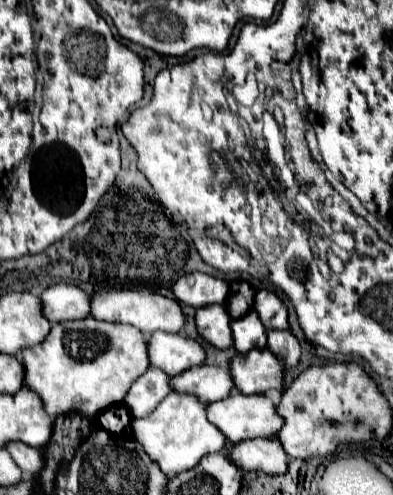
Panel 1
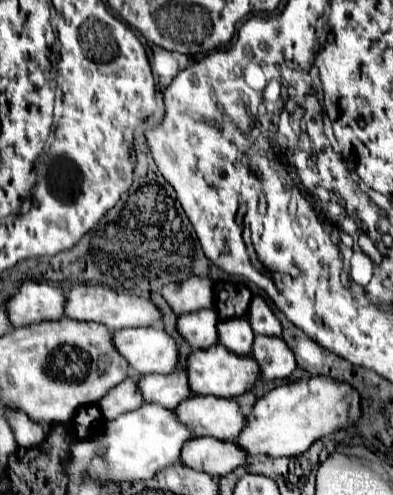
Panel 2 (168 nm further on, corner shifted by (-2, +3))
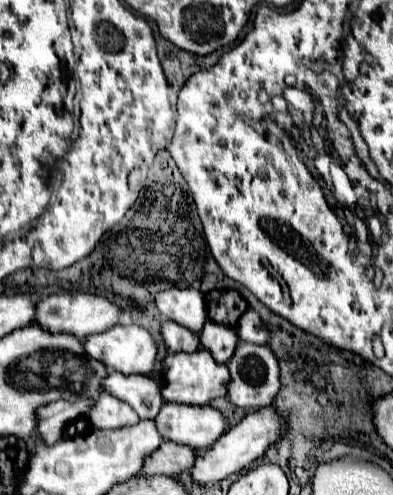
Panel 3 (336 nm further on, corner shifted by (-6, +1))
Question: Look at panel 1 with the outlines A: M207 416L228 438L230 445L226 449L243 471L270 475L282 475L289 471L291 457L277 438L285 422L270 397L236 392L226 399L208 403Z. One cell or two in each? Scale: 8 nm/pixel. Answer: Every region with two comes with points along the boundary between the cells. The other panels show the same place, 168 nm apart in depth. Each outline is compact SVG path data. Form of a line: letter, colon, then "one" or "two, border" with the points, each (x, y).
A: two, border (276, 436), (248, 438), (230, 444)

